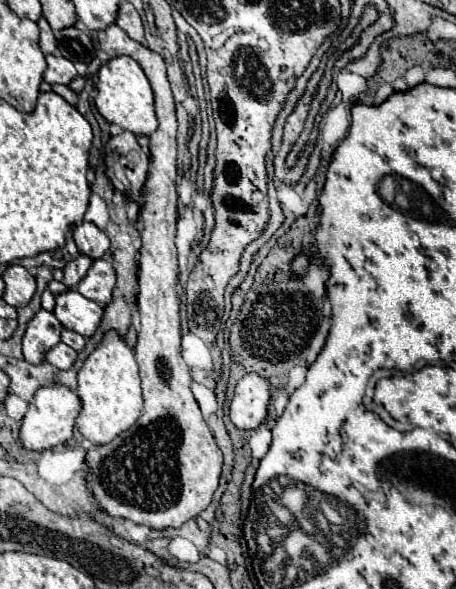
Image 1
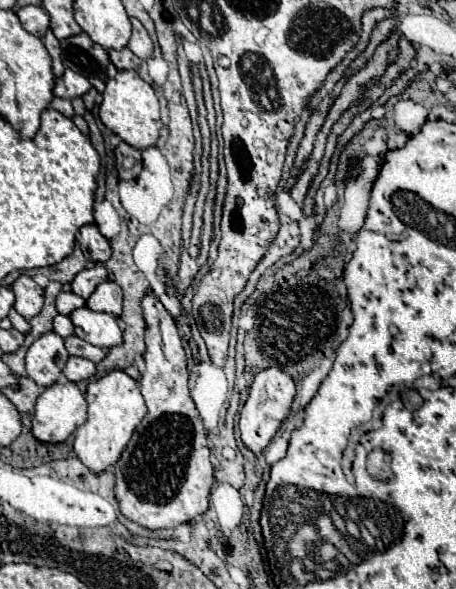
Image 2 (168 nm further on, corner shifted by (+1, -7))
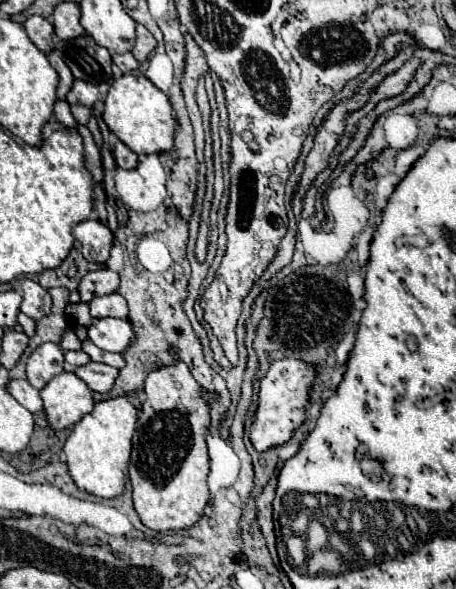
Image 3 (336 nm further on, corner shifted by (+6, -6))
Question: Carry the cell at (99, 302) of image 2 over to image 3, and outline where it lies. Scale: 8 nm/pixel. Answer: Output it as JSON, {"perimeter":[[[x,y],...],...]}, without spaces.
{"perimeter":[[[119,293],[95,297],[89,303],[89,307],[91,307],[91,315],[95,319],[103,319],[103,317],[121,317],[121,319],[127,319],[127,315],[129,315],[127,301]]]}

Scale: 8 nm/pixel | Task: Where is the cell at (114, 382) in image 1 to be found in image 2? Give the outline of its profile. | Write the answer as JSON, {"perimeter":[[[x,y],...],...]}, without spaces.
{"perimeter":[[[114,368],[114,372],[106,372],[104,376],[88,384],[86,402],[88,402],[88,420],[80,428],[76,428],[74,452],[92,472],[100,472],[116,464],[134,428],[146,416],[146,404],[140,394],[138,382],[130,378],[126,372],[118,372],[118,368]]]}

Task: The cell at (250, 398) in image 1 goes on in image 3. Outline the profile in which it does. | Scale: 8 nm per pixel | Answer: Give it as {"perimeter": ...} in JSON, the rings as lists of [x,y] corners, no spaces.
{"perimeter":[[[279,359],[273,361],[267,375],[261,379],[259,407],[251,427],[251,443],[257,451],[267,451],[271,447],[287,443],[295,429],[305,421],[305,407],[309,403],[311,387],[317,379],[315,365],[307,365],[301,359]]]}

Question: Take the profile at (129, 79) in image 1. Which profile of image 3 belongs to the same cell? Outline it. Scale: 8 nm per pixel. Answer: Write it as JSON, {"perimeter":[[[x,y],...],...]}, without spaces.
{"perimeter":[[[125,73],[111,85],[105,97],[103,119],[107,127],[137,155],[171,151],[179,127],[169,97],[157,89],[143,73]]]}

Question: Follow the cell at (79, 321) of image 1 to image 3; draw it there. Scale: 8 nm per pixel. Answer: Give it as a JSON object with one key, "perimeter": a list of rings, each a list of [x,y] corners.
{"perimeter":[[[95,319],[89,327],[89,339],[103,351],[123,353],[135,337],[137,335],[127,319]]]}

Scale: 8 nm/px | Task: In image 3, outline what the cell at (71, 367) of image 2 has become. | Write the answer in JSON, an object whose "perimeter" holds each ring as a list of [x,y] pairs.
{"perimeter":[[[89,363],[89,365],[83,365],[83,367],[77,367],[75,369],[75,375],[79,375],[93,391],[97,393],[107,393],[113,389],[113,383],[119,375],[117,369],[109,367],[109,365],[103,365],[103,363]]]}

